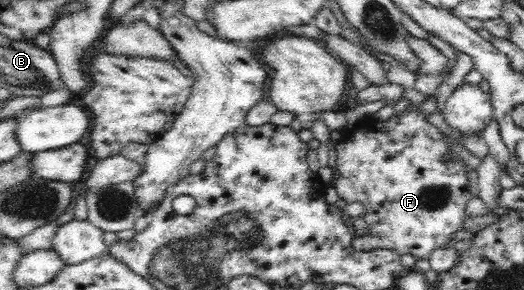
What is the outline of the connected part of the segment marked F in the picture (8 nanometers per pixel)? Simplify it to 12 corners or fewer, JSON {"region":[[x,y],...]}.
{"region":[[415,110],[335,143],[355,250],[428,260],[462,228],[464,162]]}

